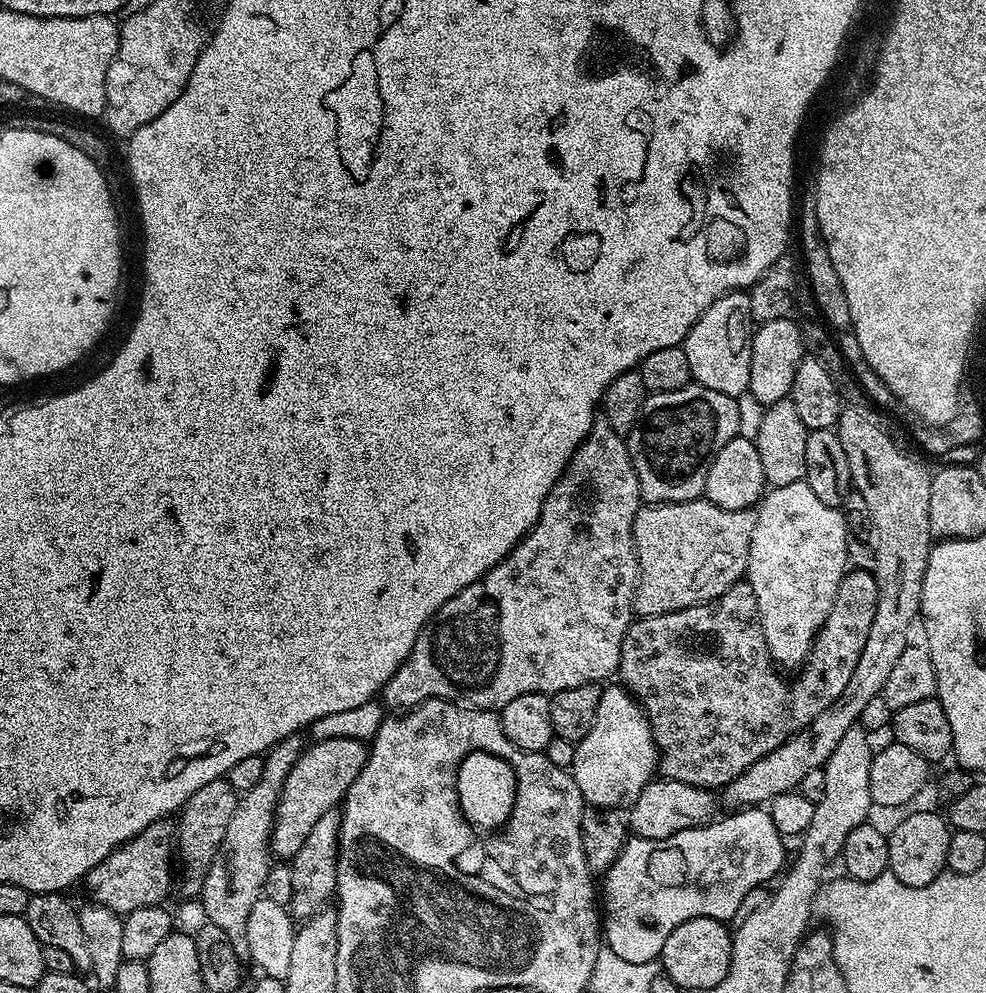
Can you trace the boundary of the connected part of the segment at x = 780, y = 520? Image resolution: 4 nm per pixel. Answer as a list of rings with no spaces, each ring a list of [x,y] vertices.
[[[805,479],[790,482],[790,486],[769,487],[759,501],[755,514],[756,525],[754,538],[750,538],[746,582],[751,586],[756,599],[760,625],[773,661],[781,669],[796,670],[808,659],[816,634],[834,606],[838,586],[849,567],[847,522],[843,511],[826,506],[826,502],[820,501]]]

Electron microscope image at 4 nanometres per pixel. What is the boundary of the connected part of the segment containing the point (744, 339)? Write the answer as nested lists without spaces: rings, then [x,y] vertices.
[[[747,291],[727,292],[722,298],[715,300],[701,314],[698,322],[694,322],[694,326],[688,332],[682,345],[686,359],[690,361],[690,374],[693,381],[701,384],[706,390],[718,390],[718,394],[726,394],[727,396],[737,397],[749,391],[753,333],[754,321]]]

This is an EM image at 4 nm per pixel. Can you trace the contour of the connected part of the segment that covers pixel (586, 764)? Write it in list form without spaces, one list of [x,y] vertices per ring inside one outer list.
[[[615,687],[601,691],[594,726],[576,745],[570,769],[585,805],[613,810],[619,809],[619,804],[633,804],[658,772],[658,753],[648,716],[627,688]]]

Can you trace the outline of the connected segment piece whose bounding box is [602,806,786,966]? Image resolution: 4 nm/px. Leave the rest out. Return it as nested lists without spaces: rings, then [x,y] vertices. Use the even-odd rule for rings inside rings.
[[[753,806],[724,815],[728,816],[721,815],[710,824],[682,830],[670,838],[655,840],[629,835],[625,839],[618,858],[602,876],[602,936],[607,948],[614,950],[618,958],[623,958],[625,962],[651,965],[651,960],[659,957],[662,946],[666,946],[666,938],[670,938],[670,934],[682,926],[682,922],[690,922],[690,918],[699,916],[731,921],[731,916],[743,906],[744,899],[759,884],[772,879],[775,881],[781,875],[786,864],[786,840],[775,828],[770,812]]]

